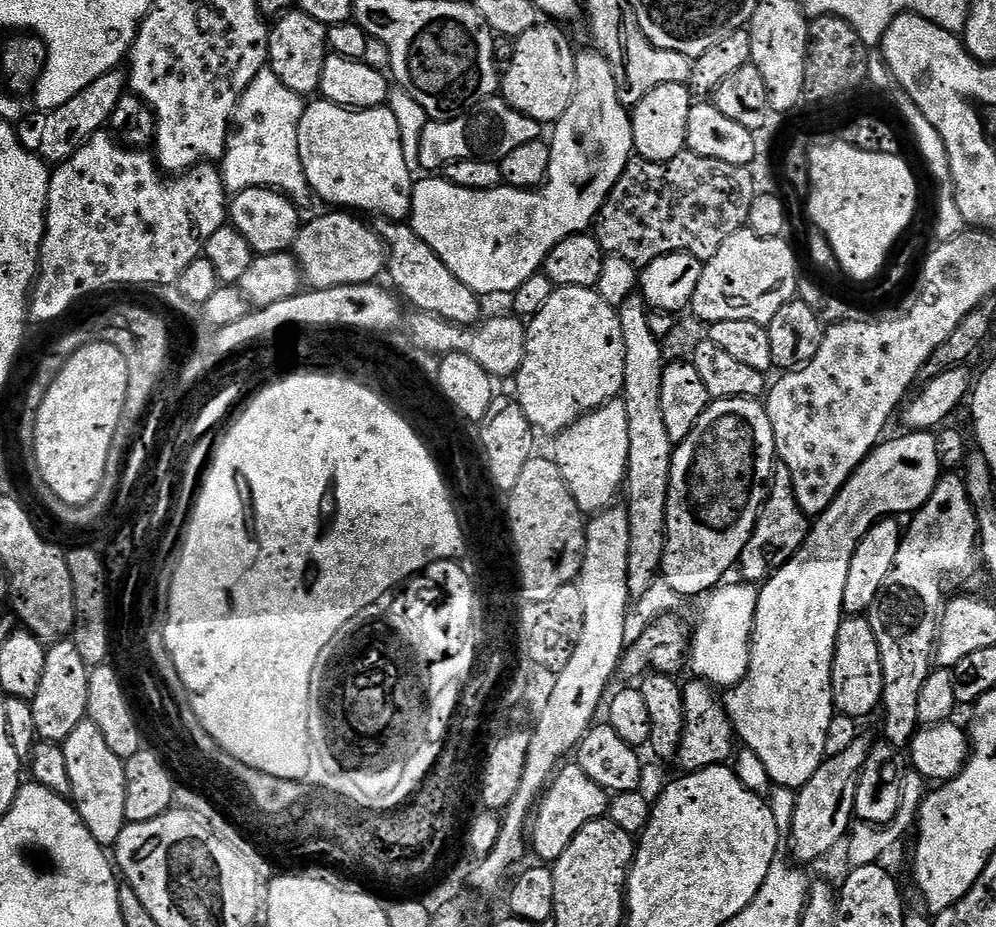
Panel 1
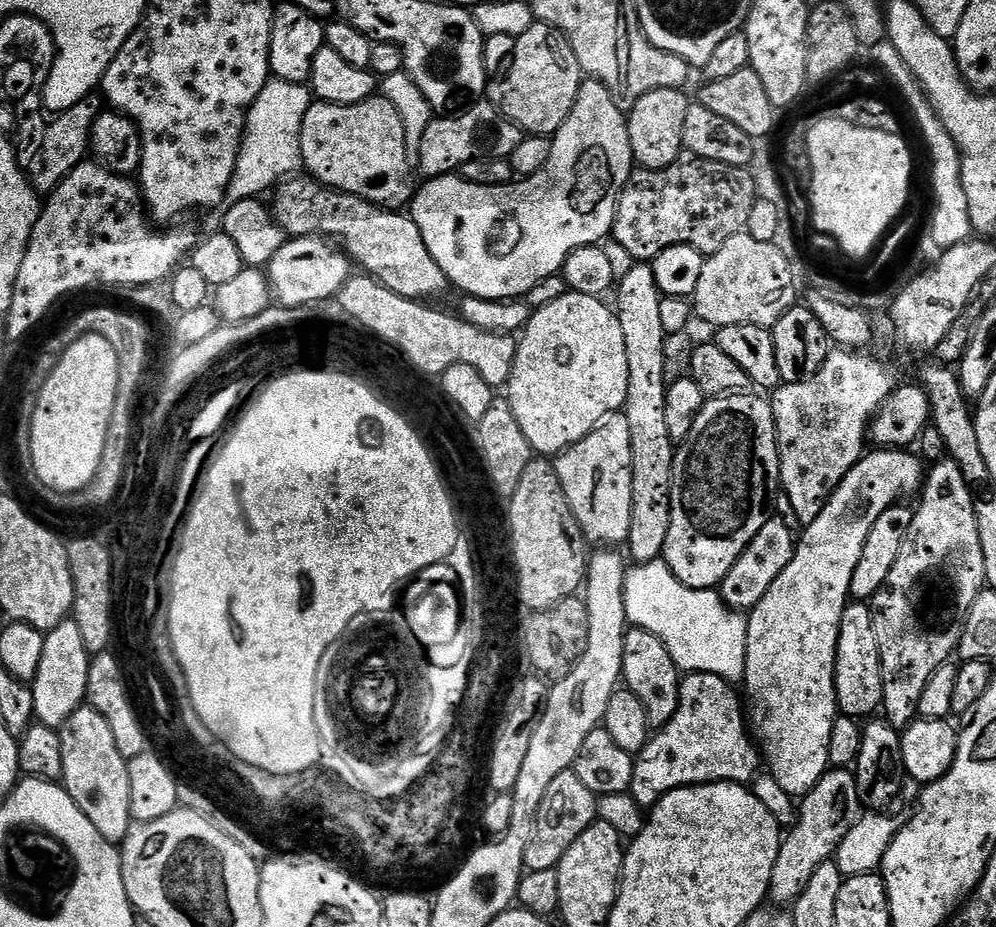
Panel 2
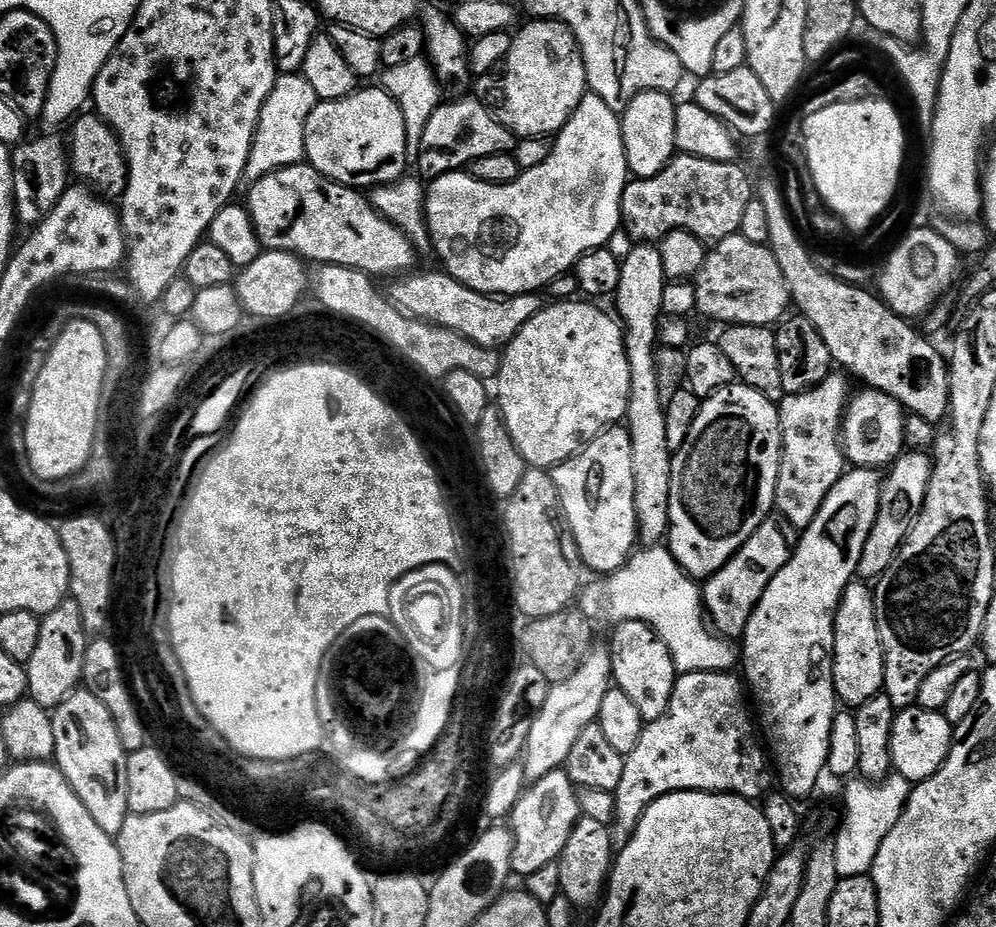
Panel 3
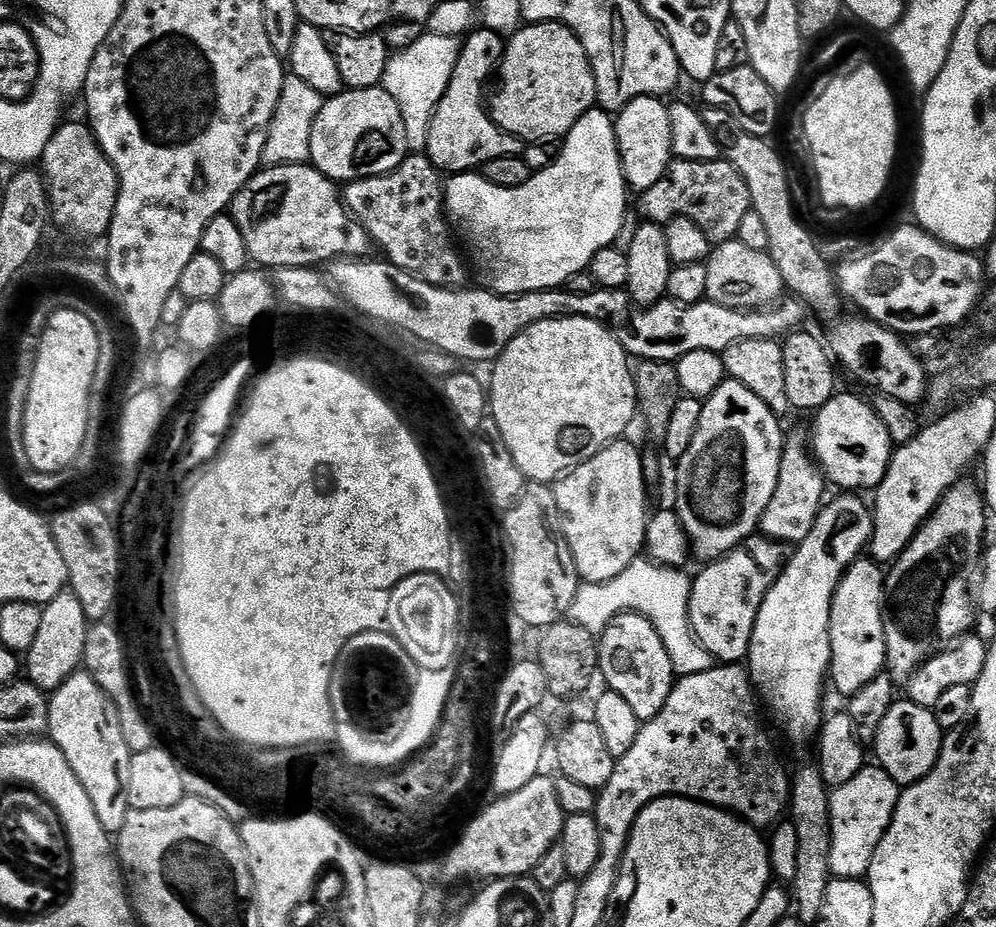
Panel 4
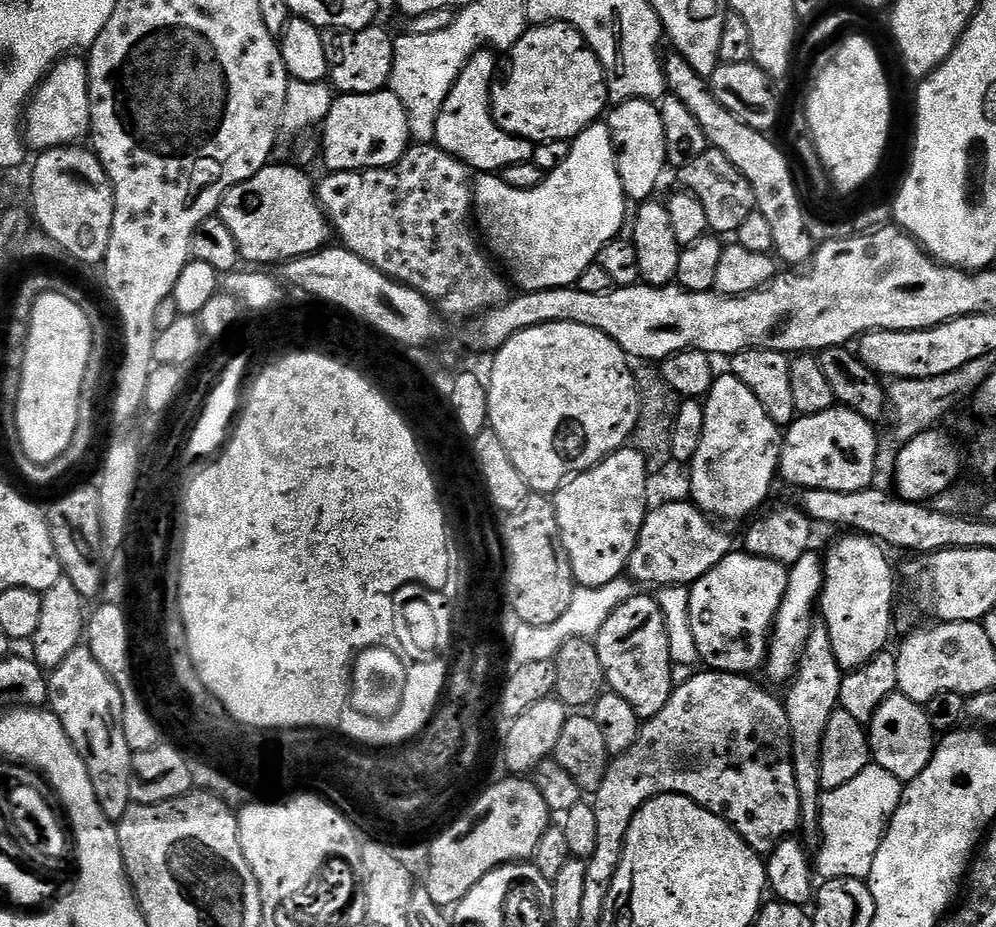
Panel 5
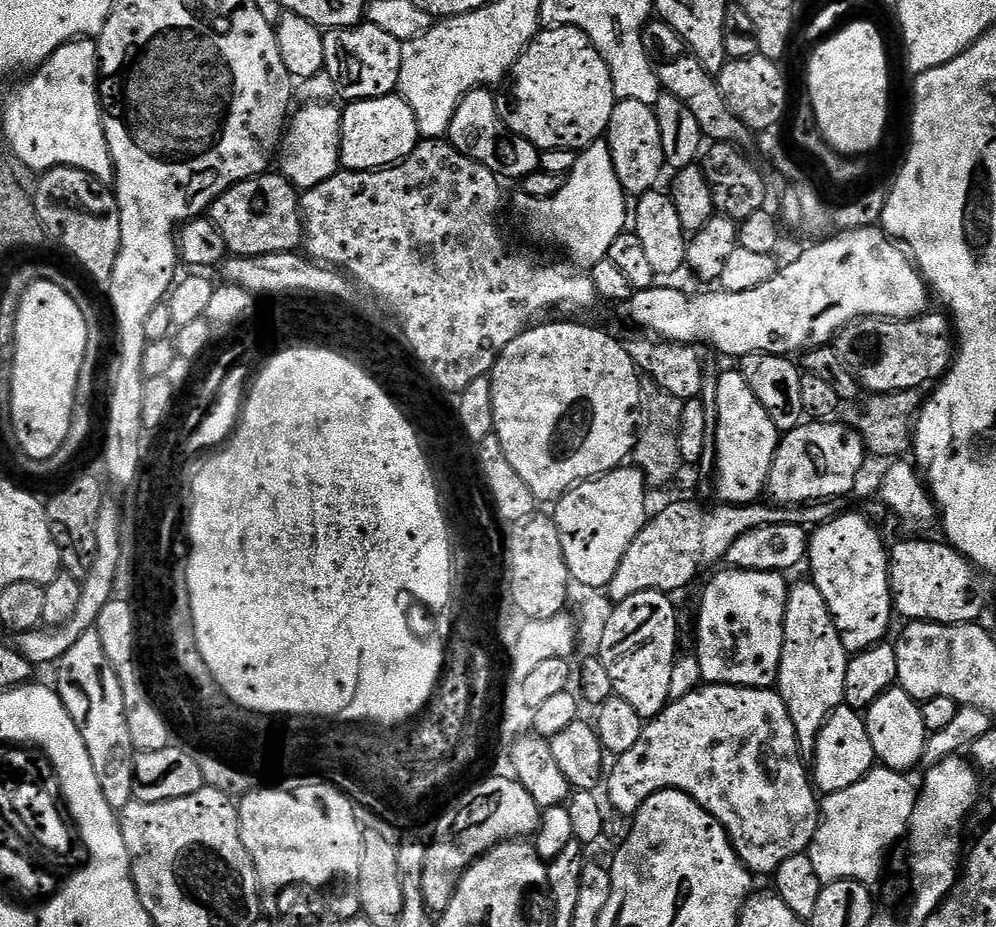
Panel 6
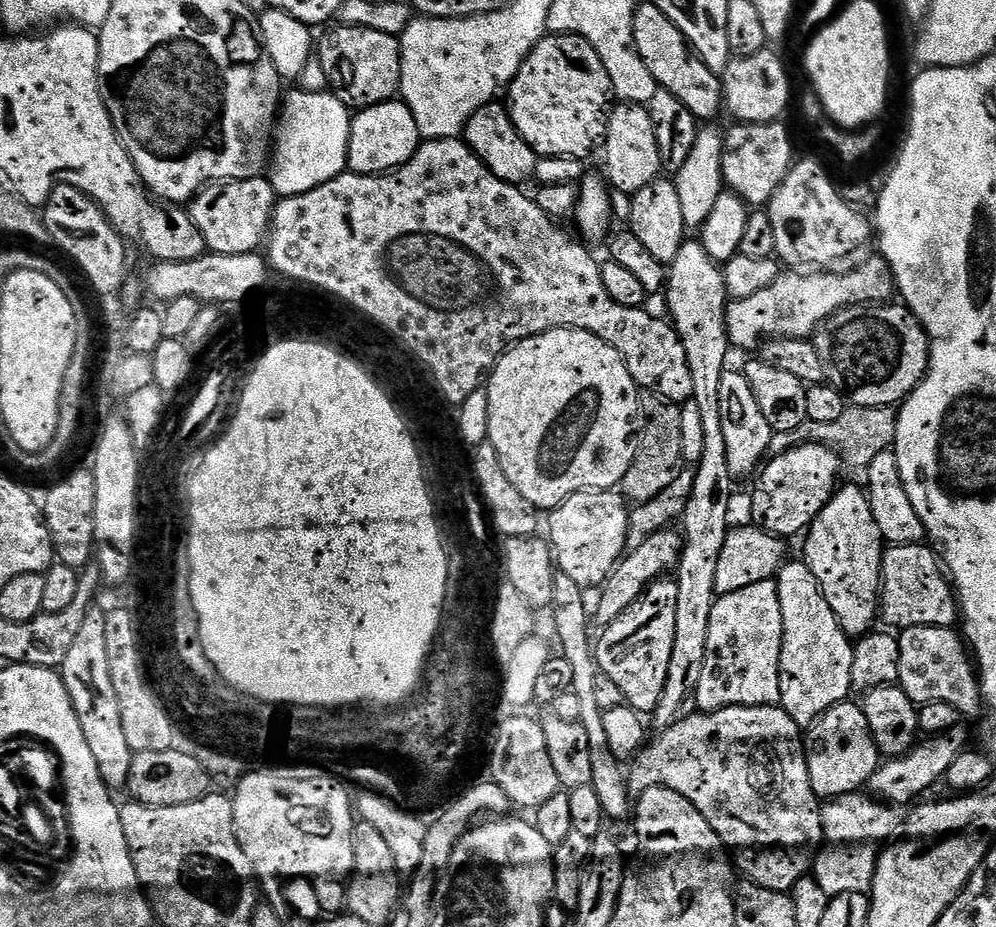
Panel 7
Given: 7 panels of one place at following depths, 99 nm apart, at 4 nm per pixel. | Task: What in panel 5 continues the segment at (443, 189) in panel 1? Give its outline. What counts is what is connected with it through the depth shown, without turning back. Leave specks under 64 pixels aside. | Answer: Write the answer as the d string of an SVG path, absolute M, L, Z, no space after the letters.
M607 123L591 124L571 141L571 146L566 162L547 173L543 184L530 190L514 190L506 186L503 178L496 174L480 174L475 177L472 189L475 223L482 233L487 251L508 267L507 275L515 287L517 284L520 292L573 287L582 270L596 263L596 256L602 246L620 235L626 197L618 178L616 155Z

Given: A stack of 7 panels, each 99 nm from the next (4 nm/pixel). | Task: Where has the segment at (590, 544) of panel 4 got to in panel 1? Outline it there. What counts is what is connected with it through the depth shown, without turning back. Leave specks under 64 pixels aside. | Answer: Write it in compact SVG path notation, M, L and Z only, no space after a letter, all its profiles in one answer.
M623 399L611 400L601 408L585 412L555 440L556 465L562 470L562 478L570 494L574 494L574 502L578 502L580 511L595 514L613 507L617 503L616 495L619 492L621 495L626 484L630 454L630 430Z

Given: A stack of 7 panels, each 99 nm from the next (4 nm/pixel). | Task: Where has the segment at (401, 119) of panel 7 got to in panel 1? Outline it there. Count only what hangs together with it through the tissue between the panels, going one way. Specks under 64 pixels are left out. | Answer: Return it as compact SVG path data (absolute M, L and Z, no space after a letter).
M323 98L313 99L305 107L302 122L298 126L298 154L302 158L302 170L308 185L319 199L321 196L330 204L328 206L351 210L356 214L369 212L372 216L384 216L380 218L388 222L409 219L414 173L406 170L406 158L402 158L402 134L398 134L398 121L387 106L353 110L340 108Z

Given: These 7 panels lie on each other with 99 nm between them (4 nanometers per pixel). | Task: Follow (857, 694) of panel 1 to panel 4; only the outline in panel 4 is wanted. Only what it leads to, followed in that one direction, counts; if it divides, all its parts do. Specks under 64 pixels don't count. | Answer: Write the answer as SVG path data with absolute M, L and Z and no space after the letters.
M871 558L855 560L838 582L830 610L830 684L850 698L885 671L888 651L884 629L886 572Z

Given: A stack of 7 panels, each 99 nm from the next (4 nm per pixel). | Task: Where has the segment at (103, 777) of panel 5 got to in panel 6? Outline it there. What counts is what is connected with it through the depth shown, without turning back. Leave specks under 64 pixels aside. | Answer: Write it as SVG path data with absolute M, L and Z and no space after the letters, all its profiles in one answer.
M92 629L82 634L55 665L54 671L56 671L54 691L60 695L62 706L66 706L70 718L74 718L74 726L78 726L82 742L86 742L90 762L94 762L94 774L98 774L98 786L102 786L102 795L106 797L106 802L110 802L112 808L117 810L125 808L134 799L134 762L137 751L130 742L130 726L126 726L126 702L122 698L122 686L118 682L114 666L102 650L98 632Z

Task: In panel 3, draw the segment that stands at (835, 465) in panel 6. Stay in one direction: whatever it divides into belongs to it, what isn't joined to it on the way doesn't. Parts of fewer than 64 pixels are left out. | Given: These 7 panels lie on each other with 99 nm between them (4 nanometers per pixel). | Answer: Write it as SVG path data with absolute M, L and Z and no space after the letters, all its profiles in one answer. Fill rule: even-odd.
M865 387L851 397L848 411L844 414L842 443L844 455L849 465L857 468L884 470L896 463L896 459L905 451L904 422L906 409L900 401L890 394ZM885 467L885 468L884 468Z

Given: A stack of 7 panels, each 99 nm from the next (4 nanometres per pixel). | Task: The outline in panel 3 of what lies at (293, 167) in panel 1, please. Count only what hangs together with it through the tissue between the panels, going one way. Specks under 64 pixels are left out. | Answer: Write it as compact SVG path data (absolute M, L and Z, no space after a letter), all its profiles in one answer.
M303 74L277 75L274 90L270 90L270 98L266 98L262 106L262 114L258 118L250 158L246 162L244 171L245 181L261 180L279 168L289 168L305 159L306 118L310 118L317 103L314 86L306 82Z

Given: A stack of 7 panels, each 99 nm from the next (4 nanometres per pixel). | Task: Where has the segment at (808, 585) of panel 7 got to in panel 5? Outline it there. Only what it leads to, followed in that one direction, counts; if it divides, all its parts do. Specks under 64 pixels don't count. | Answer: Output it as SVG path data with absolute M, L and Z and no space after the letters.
M822 622L813 623L808 641L804 644L800 667L796 669L794 679L787 685L788 697L783 697L782 700L790 722L794 782L798 782L800 799L800 828L804 832L803 839L812 846L819 845L820 842L822 742L826 738L826 726L830 718L840 707L843 677L844 672L838 666L838 658L834 658L834 650L830 646L828 628Z

